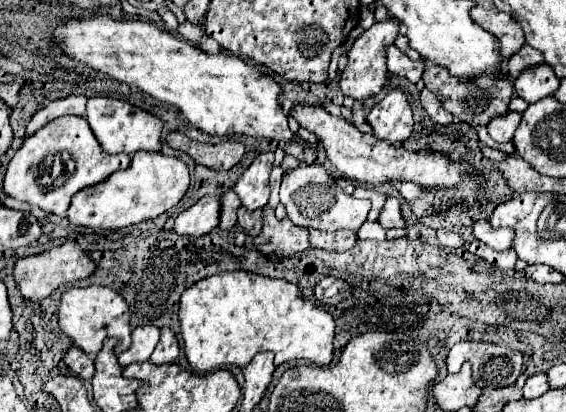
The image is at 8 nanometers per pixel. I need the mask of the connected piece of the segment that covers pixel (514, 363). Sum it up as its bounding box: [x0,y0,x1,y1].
[446,344,522,388]

